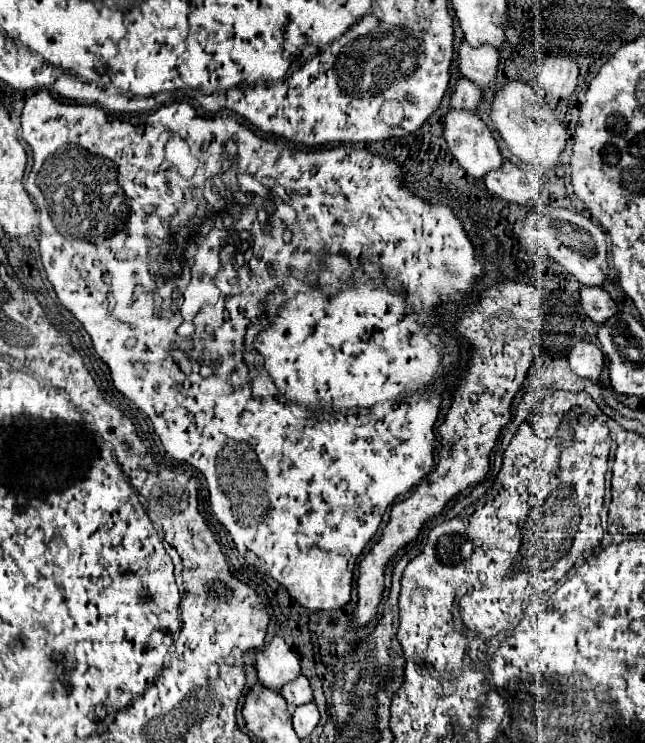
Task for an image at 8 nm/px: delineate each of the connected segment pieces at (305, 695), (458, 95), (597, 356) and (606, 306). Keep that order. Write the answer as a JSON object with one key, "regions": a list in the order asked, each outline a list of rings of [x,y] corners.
{"regions":[[[[302,673],[296,677],[296,683],[288,683],[288,687],[282,687],[280,693],[282,693],[282,697],[286,699],[286,703],[290,707],[298,707],[302,703],[312,701],[310,683],[308,683],[308,679]]],[[[460,77],[460,81],[456,83],[456,89],[452,93],[450,105],[454,109],[462,109],[462,111],[476,113],[480,99],[482,99],[482,91],[472,81],[468,81],[466,77]]],[[[580,341],[570,351],[568,363],[570,363],[570,369],[578,377],[598,381],[600,373],[602,373],[602,367],[604,367],[604,353],[594,343]]],[[[582,287],[580,291],[580,301],[582,301],[582,307],[586,311],[586,315],[594,321],[594,323],[604,323],[608,321],[610,317],[616,315],[618,307],[616,303],[610,299],[610,295],[600,289],[600,287]]]]}

